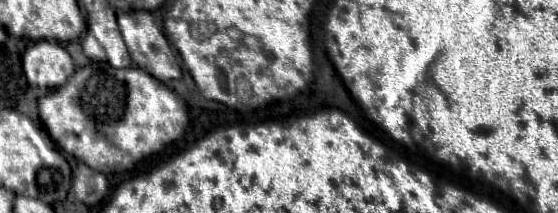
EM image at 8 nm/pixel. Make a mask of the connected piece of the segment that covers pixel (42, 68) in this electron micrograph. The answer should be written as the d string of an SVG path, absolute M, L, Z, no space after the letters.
M41 40L27 48L23 56L23 70L29 84L39 88L59 88L75 72L75 66L63 46Z

